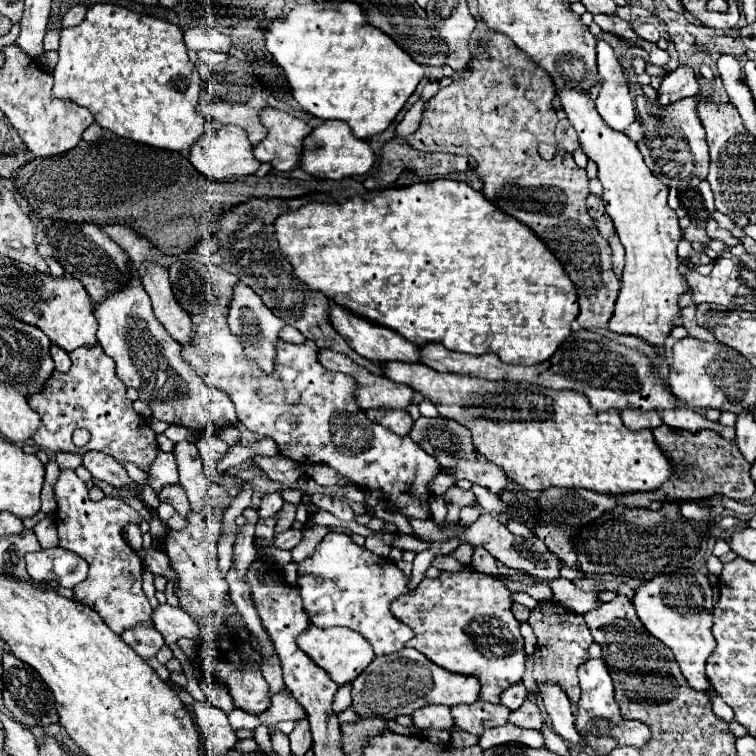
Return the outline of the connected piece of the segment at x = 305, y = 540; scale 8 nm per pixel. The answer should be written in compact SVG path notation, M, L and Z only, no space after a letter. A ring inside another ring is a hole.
M307 522L306 525L302 527L302 531L304 531L302 541L292 549L292 559L294 559L296 563L300 563L300 561L304 561L306 557L310 557L310 553L316 549L316 545L322 541L322 537L325 537L330 532L330 528Z

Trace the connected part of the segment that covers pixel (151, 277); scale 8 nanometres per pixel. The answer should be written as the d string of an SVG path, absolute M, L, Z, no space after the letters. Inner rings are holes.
M142 263L144 273L142 273L142 285L148 291L152 299L152 309L158 321L164 325L164 329L178 341L178 343L188 343L190 341L190 317L186 311L178 305L172 293L172 285L168 279L168 269L158 265L158 263Z

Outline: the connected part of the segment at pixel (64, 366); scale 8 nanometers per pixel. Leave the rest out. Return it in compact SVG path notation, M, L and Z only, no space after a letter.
M52 345L50 347L50 357L54 359L54 365L56 365L56 369L58 371L68 371L70 369L70 359L68 359L68 353L66 351L62 351L58 345Z

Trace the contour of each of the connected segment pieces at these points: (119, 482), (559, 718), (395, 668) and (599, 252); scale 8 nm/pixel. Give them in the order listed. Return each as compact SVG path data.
M90 451L82 457L82 465L92 473L94 479L106 481L108 485L112 485L114 489L122 489L122 487L134 487L134 491L140 489L140 485L128 477L126 469L112 457L102 455L100 451Z
M542 681L538 689L540 689L540 695L544 699L544 709L550 717L554 731L564 741L568 741L570 745L584 745L580 733L574 727L572 705L570 705L564 689L558 683L552 683L552 681Z
M404 647L398 653L376 657L354 681L352 681L352 709L358 717L396 719L398 715L410 715L420 707L438 703L454 707L460 703L474 703L480 695L480 683L472 675L454 675L426 659L420 651Z
M488 33L480 37L480 45L470 59L470 69L462 75L454 73L452 83L446 89L440 89L426 103L418 131L408 135L406 141L410 147L426 153L442 151L456 155L472 155L478 161L476 171L484 181L482 191L486 199L492 201L496 207L500 207L504 213L526 223L564 265L564 271L578 289L578 299L580 299L580 315L576 319L578 325L582 329L602 329L608 327L610 315L614 313L614 303L620 291L620 279L612 271L610 245L606 239L602 239L602 235L594 227L592 217L586 211L586 197L590 193L586 171L574 163L572 153L568 151L556 149L552 161L546 161L538 155L540 143L548 143L556 147L554 129L558 117L550 105L554 97L556 93L552 81L546 75L546 71L542 71L542 67L538 67L506 35Z

